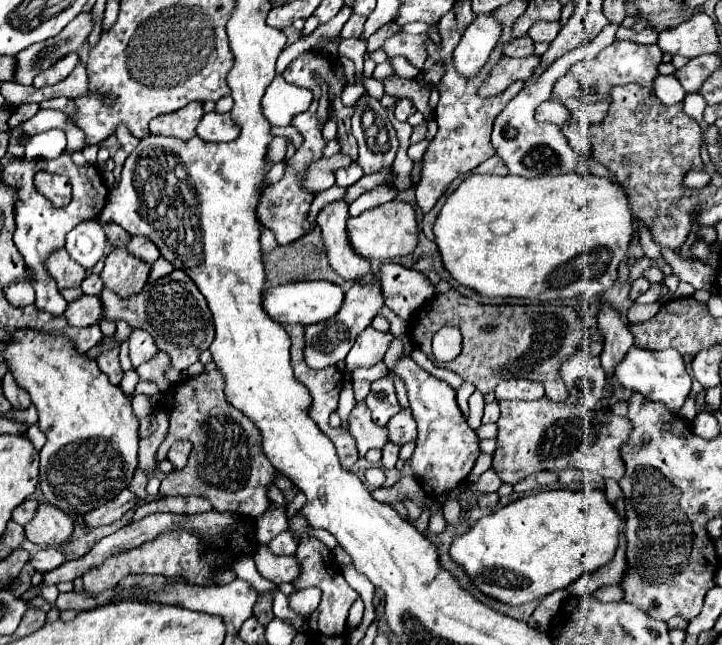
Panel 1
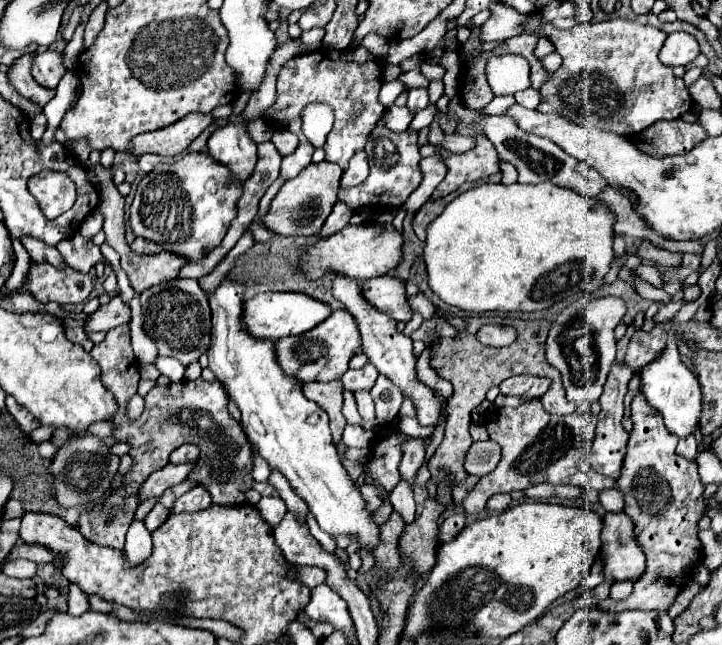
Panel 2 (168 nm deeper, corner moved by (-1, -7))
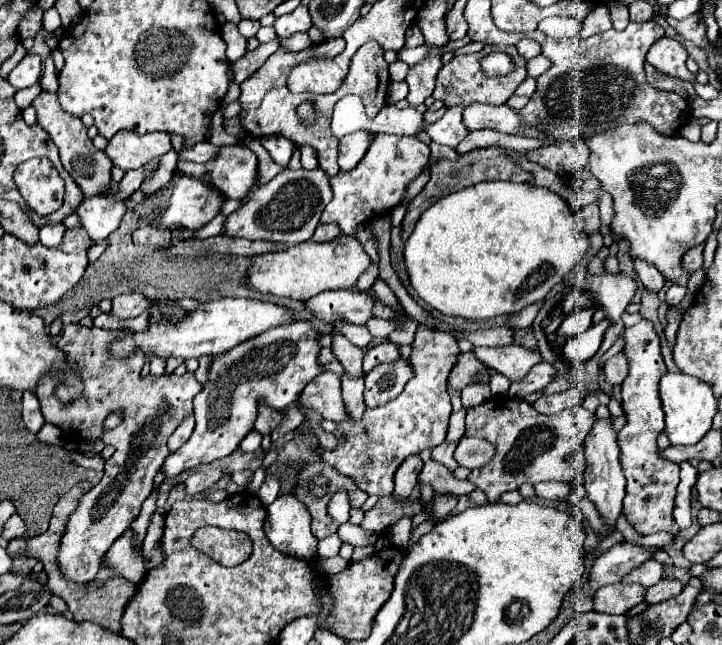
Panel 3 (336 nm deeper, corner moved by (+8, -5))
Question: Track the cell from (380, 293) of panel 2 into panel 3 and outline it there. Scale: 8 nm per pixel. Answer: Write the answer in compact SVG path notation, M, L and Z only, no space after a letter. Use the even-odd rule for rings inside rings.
M357 290L321 292L307 300L305 306L317 320L331 326L335 322L365 324L369 318L373 318L373 296Z

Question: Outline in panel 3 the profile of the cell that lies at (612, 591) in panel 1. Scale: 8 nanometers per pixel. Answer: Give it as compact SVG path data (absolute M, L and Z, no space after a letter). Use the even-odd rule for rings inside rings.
M647 560L645 564L641 564L639 568L631 570L623 582L639 582L641 586L653 586L661 580L661 564L657 560Z

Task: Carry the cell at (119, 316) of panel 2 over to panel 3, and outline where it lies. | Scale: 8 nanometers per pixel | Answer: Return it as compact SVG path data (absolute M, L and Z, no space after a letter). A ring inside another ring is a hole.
M121 294L117 298L113 298L113 310L111 314L113 316L119 316L119 318L135 318L139 316L141 312L145 312L153 302L149 298L145 298L143 294Z

